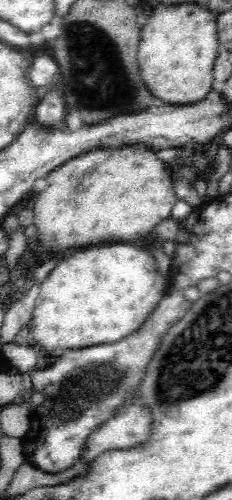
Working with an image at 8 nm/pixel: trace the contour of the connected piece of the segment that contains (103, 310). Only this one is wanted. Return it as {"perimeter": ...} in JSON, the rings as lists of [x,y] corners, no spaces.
{"perimeter":[[[96,244],[71,251],[44,280],[29,325],[32,343],[47,350],[80,349],[125,338],[143,324],[167,287],[167,277],[159,274],[151,253],[131,244]]]}

